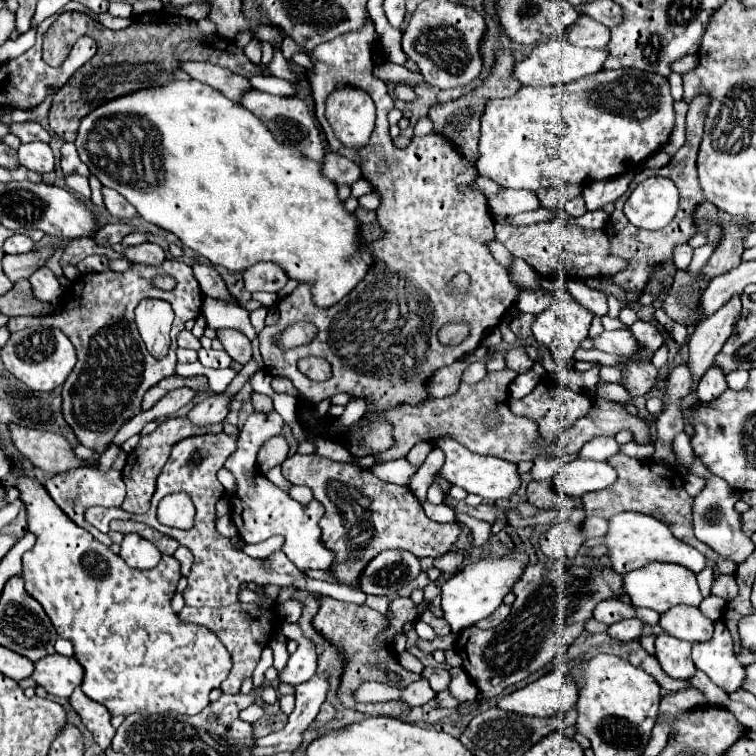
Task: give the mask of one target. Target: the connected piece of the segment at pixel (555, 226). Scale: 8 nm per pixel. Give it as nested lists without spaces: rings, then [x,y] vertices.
[[[563,217],[551,221],[541,221],[535,225],[495,225],[497,239],[511,251],[511,255],[527,261],[543,277],[567,275],[569,279],[585,277],[607,277],[607,273],[617,273],[627,265],[623,257],[609,255],[609,239],[601,229],[583,229],[569,223]]]

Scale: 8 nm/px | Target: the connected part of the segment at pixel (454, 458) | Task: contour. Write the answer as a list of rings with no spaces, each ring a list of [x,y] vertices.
[[[439,439],[437,447],[447,455],[443,469],[439,471],[445,479],[449,479],[453,485],[459,485],[463,489],[467,489],[469,493],[481,495],[483,499],[489,501],[503,501],[503,499],[511,499],[517,489],[521,487],[521,477],[517,473],[517,465],[497,459],[497,457],[483,457],[483,455],[475,455],[471,451],[467,451],[459,441],[451,441],[451,439]]]

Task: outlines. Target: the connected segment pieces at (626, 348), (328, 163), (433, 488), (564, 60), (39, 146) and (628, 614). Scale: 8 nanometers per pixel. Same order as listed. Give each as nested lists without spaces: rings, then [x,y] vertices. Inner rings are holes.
[[[617,329],[617,331],[603,331],[599,337],[593,339],[595,349],[613,353],[617,357],[627,357],[631,359],[635,353],[641,351],[639,341],[633,337],[629,329]]]
[[[327,153],[323,161],[323,175],[327,175],[335,185],[353,185],[361,179],[361,169],[339,153]]]
[[[433,481],[433,483],[429,485],[429,489],[427,489],[427,499],[429,499],[431,503],[439,505],[439,503],[443,503],[443,497],[445,497],[445,493],[443,493],[441,485],[439,485],[437,481]]]
[[[553,39],[547,43],[539,43],[533,47],[533,51],[513,67],[513,77],[521,85],[561,85],[571,83],[581,77],[593,75],[603,69],[603,61],[607,59],[607,49],[583,49],[575,47],[565,39]]]
[[[35,141],[19,147],[19,161],[31,171],[47,173],[53,171],[53,151],[47,143]]]
[[[607,599],[607,601],[601,601],[593,613],[593,617],[605,625],[613,625],[613,623],[619,623],[623,619],[631,619],[635,617],[635,607],[633,605],[627,605],[619,599]]]

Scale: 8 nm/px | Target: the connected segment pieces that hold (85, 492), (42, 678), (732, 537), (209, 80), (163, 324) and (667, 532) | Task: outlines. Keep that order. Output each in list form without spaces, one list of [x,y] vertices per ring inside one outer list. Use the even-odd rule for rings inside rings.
[[[91,465],[91,467],[83,467],[83,469],[73,469],[73,471],[67,471],[67,473],[61,473],[61,475],[55,475],[53,479],[49,479],[45,483],[51,499],[63,509],[63,513],[73,521],[77,523],[79,527],[87,529],[97,541],[101,541],[103,545],[111,547],[111,537],[109,535],[99,532],[96,528],[91,527],[85,523],[83,519],[83,511],[91,505],[101,505],[101,507],[121,507],[123,503],[123,497],[125,497],[125,485],[123,485],[123,479],[121,479],[121,473],[111,469],[107,473],[103,473],[99,469],[99,465]]]
[[[51,655],[35,663],[31,679],[35,679],[49,695],[69,699],[73,689],[83,683],[83,667],[75,661],[75,657]]]
[[[695,457],[691,473],[707,479],[707,487],[695,497],[695,503],[693,503],[693,531],[695,531],[695,537],[699,541],[703,541],[705,545],[709,545],[711,549],[715,549],[715,553],[719,553],[723,559],[729,559],[735,565],[741,565],[755,549],[753,541],[749,537],[745,537],[745,533],[743,533],[741,515],[735,511],[735,503],[739,501],[741,493],[731,489],[727,485],[727,481],[707,473],[707,469],[699,461],[699,457]]]
[[[187,63],[183,65],[183,71],[187,71],[193,79],[211,85],[213,89],[219,89],[225,97],[229,97],[235,103],[241,103],[241,97],[251,91],[251,83],[247,77],[237,75],[225,67],[211,65],[211,63]]]
[[[145,299],[135,309],[139,333],[153,357],[164,357],[170,346],[170,331],[174,320],[171,305],[160,299]]]
[[[619,513],[609,519],[609,531],[605,535],[605,545],[609,547],[609,561],[617,573],[629,573],[641,569],[653,561],[659,563],[677,563],[693,571],[695,575],[705,569],[705,557],[689,547],[687,543],[679,541],[663,521],[655,521],[655,517],[647,517],[641,513]]]

